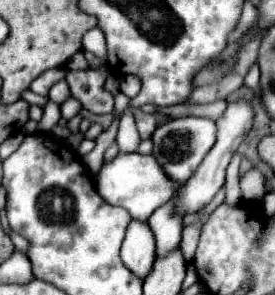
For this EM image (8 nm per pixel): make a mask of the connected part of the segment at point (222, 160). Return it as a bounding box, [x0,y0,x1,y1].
[178,100,254,214]

